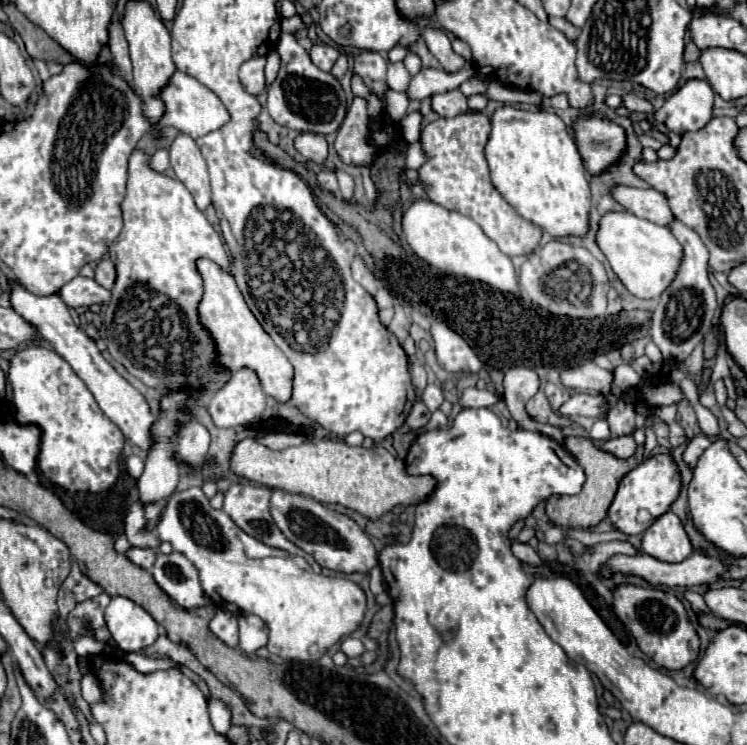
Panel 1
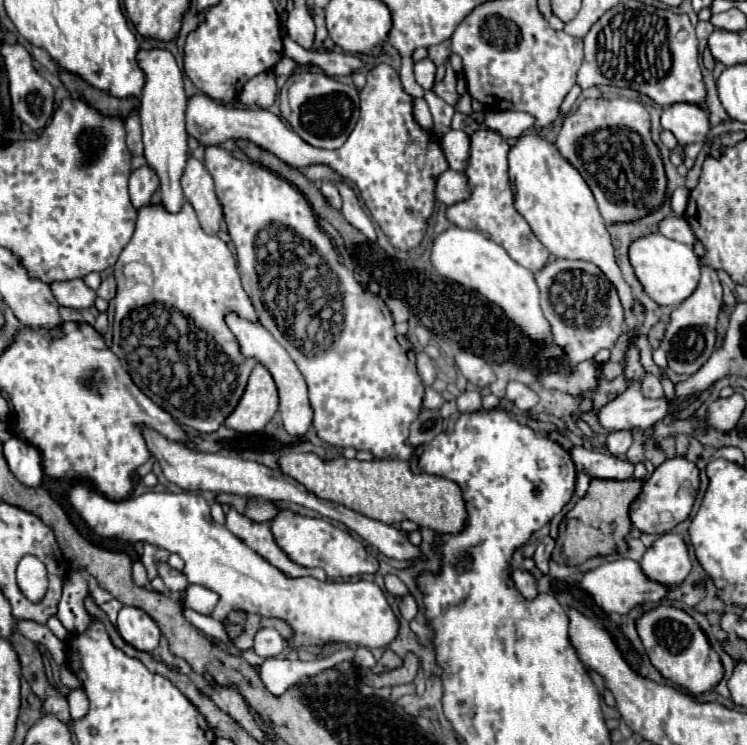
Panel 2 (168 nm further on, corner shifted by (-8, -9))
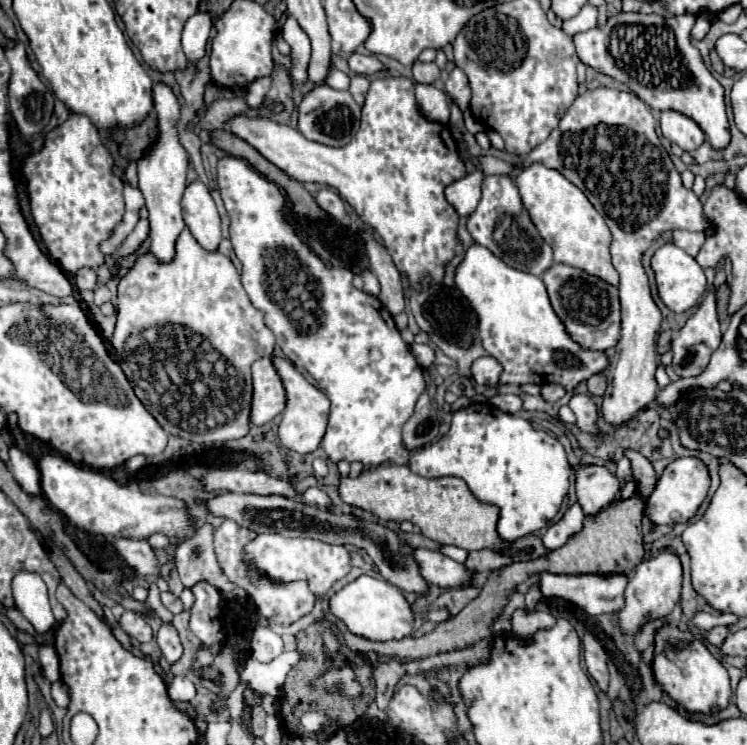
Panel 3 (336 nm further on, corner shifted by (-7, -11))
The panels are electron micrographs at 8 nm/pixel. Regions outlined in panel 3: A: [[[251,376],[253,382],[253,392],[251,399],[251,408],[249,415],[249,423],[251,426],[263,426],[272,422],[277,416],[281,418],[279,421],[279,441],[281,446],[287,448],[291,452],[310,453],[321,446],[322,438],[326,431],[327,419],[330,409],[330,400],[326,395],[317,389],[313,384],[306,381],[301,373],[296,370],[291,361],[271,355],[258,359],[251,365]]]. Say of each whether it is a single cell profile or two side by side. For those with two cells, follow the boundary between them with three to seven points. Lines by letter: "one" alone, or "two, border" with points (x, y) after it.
A: two, border (271, 357), (271, 363), (284, 389), (285, 405), (280, 416)

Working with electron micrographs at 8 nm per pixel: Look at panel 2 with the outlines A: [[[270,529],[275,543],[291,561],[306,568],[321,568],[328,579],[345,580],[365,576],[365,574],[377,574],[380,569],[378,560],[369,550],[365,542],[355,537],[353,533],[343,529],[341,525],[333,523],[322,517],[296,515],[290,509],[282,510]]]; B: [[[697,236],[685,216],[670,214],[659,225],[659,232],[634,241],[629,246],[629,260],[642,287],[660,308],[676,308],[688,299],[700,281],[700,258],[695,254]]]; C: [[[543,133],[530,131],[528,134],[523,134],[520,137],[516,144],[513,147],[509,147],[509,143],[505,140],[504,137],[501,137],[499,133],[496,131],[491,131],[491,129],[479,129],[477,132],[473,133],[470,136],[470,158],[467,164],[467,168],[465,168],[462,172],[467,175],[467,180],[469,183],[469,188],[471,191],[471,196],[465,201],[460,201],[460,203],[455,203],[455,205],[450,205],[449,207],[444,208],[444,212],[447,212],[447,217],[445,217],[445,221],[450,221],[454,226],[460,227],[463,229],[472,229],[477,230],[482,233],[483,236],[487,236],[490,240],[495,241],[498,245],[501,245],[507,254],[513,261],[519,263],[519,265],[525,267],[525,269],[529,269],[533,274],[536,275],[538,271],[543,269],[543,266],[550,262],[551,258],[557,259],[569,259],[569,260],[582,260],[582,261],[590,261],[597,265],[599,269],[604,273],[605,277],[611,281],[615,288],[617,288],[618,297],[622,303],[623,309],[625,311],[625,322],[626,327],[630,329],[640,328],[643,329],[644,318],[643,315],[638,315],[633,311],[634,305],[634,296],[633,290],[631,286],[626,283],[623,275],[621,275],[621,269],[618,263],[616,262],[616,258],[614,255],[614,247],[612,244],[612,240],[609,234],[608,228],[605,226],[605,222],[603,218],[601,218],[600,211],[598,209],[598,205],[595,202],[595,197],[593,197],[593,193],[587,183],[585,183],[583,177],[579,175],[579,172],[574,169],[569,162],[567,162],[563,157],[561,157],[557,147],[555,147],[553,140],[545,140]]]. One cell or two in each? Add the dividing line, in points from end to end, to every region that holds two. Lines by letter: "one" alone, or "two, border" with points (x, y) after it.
A: one
B: two, border (659, 232), (668, 238), (693, 246)
C: two, border (510, 147), (507, 153), (507, 171), (513, 206), (551, 257)

